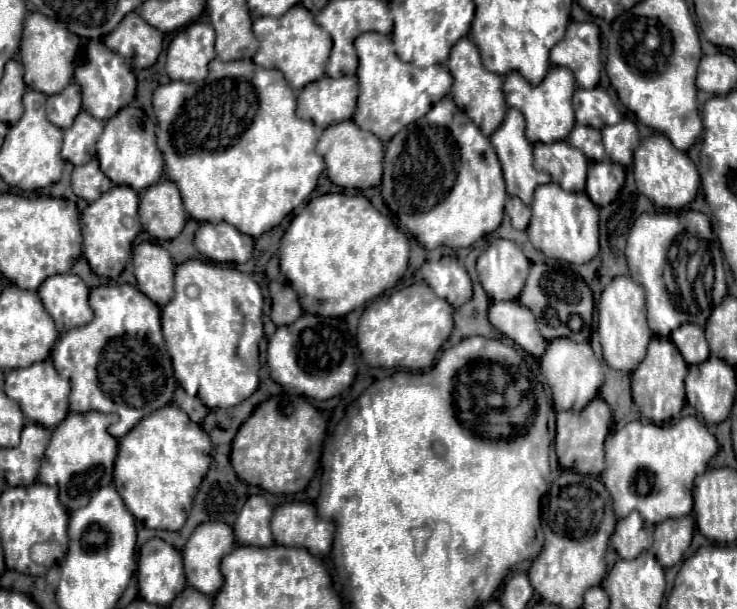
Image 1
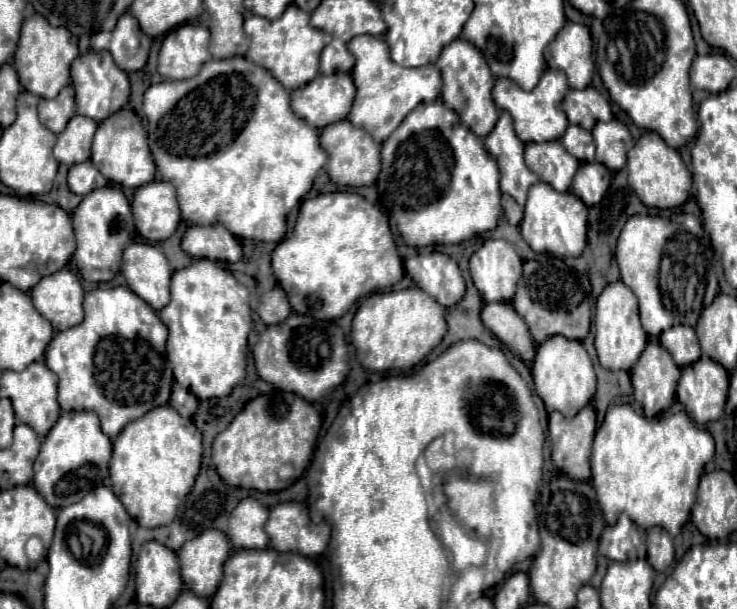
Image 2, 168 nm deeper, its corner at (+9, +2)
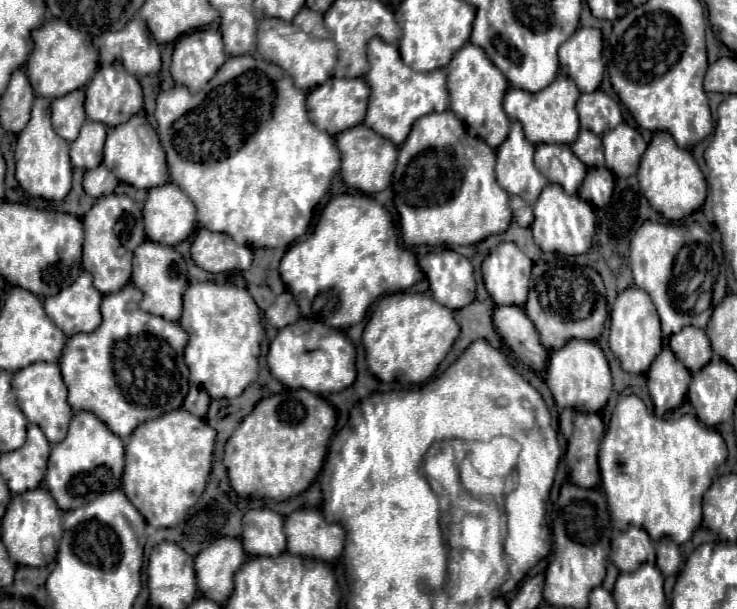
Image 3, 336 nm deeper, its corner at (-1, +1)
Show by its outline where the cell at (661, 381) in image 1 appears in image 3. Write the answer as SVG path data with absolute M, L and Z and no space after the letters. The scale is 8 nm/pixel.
M664 348L660 356L656 356L646 376L650 398L654 402L654 412L658 418L682 404L692 378L688 368L684 368L684 364L676 360L670 348Z

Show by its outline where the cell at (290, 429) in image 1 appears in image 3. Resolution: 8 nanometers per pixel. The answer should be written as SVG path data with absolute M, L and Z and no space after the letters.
M286 390L260 400L226 442L224 466L232 488L240 496L272 500L302 494L320 474L334 426L334 408L312 392Z

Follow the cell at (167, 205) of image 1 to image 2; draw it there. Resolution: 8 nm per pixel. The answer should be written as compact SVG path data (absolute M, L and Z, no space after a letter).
M152 181L134 193L132 201L136 231L150 243L168 239L180 223L180 207L176 189L166 181Z

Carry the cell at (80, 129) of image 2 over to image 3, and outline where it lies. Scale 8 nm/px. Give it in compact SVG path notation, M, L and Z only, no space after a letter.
M86 120L78 138L70 144L70 160L74 168L96 168L102 162L102 148L106 140L106 126Z

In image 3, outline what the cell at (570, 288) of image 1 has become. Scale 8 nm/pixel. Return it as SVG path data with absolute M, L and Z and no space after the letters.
M536 262L532 268L532 284L524 310L534 322L544 348L556 350L574 338L596 340L600 336L608 318L606 290L600 274L594 268L578 264L560 266L550 262Z

